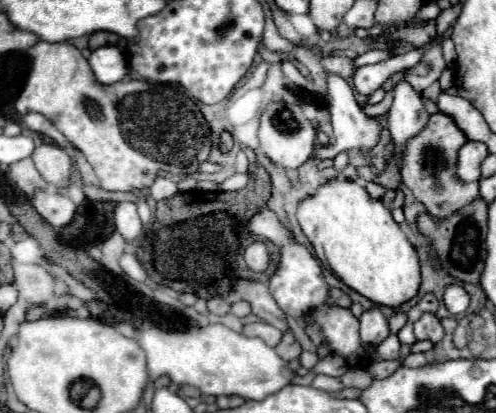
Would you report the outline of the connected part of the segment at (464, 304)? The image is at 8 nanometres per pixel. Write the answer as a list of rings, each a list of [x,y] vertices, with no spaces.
[[[447,284],[445,294],[443,294],[443,302],[451,314],[465,314],[469,308],[469,294],[459,284]]]

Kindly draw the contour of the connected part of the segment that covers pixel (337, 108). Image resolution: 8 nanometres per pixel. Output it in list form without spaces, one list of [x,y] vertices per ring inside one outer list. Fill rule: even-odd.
[[[331,74],[331,76],[327,78],[327,84],[329,84],[329,86],[327,86],[327,90],[329,90],[327,98],[329,98],[331,124],[333,124],[333,130],[335,130],[335,144],[333,144],[329,150],[325,150],[325,146],[321,146],[321,148],[317,150],[317,158],[321,158],[321,160],[335,158],[339,152],[345,152],[345,150],[363,150],[363,152],[371,150],[371,148],[379,142],[383,122],[377,120],[377,118],[367,116],[367,114],[361,110],[361,106],[359,106],[357,100],[353,98],[351,86],[349,86],[345,80],[341,80],[339,76]]]

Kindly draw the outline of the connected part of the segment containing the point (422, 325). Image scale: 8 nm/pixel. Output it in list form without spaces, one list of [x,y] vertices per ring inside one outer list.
[[[423,314],[417,322],[415,322],[415,336],[417,340],[431,340],[431,342],[439,342],[443,336],[443,328],[439,324],[439,320],[433,314]]]

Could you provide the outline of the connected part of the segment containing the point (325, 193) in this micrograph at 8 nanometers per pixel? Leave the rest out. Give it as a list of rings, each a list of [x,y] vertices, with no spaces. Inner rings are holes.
[[[329,180],[329,182],[325,182],[325,184],[321,184],[319,190],[317,190],[311,198],[305,198],[305,200],[299,204],[299,208],[297,208],[297,220],[299,220],[301,228],[303,228],[303,234],[305,234],[305,236],[309,238],[309,242],[313,244],[313,248],[315,248],[315,256],[321,260],[321,264],[327,264],[329,270],[331,270],[343,284],[347,284],[351,290],[359,292],[361,296],[369,298],[373,304],[377,304],[377,306],[389,306],[389,308],[397,310],[399,306],[403,306],[405,302],[409,302],[411,298],[417,296],[419,286],[421,286],[421,270],[419,270],[419,258],[417,258],[417,252],[413,250],[413,246],[411,246],[409,240],[405,238],[405,234],[401,232],[399,224],[393,220],[391,210],[385,208],[381,200],[373,200],[373,198],[365,192],[365,188],[359,186],[357,182],[351,182],[351,180]]]

